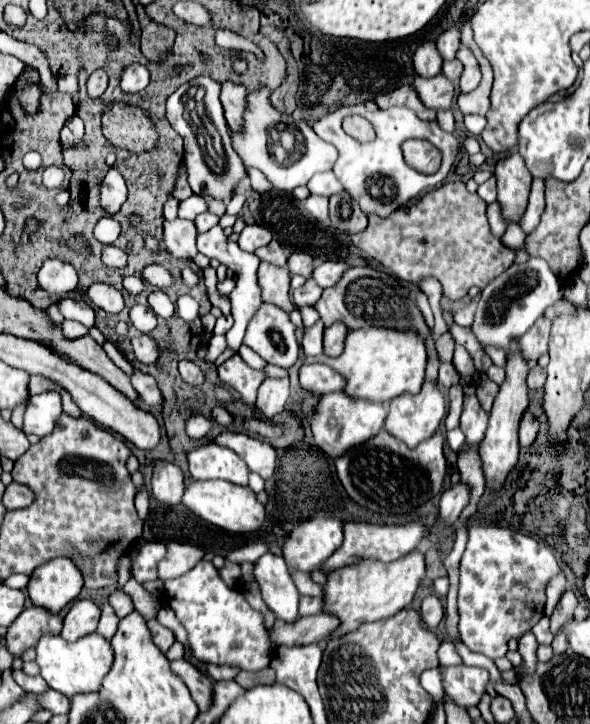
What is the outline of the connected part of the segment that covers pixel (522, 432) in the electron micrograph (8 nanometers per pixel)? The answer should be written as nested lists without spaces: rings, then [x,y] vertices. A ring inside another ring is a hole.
[[[525,412],[519,428],[519,442],[521,446],[531,446],[533,440],[537,438],[540,430],[540,424],[533,416],[533,412]]]

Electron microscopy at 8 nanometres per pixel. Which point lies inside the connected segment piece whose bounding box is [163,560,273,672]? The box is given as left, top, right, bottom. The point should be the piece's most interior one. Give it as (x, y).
(223, 629)

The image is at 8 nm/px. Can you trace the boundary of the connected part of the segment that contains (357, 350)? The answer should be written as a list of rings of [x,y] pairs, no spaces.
[[[359,328],[351,330],[345,338],[345,350],[341,356],[331,358],[328,356],[306,357],[304,364],[321,362],[335,368],[345,380],[347,396],[355,396],[355,400],[375,400],[375,402],[391,402],[403,392],[419,392],[427,354],[425,344],[415,332],[401,332],[391,328]]]

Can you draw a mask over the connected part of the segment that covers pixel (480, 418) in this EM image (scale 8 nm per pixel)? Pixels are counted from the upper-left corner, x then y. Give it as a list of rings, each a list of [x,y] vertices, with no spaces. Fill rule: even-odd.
[[[475,394],[465,396],[461,412],[461,430],[467,436],[467,444],[483,440],[483,432],[487,430],[487,412],[481,408]]]

